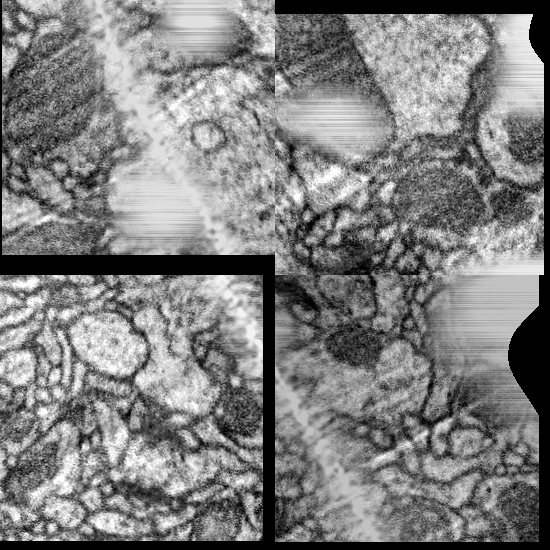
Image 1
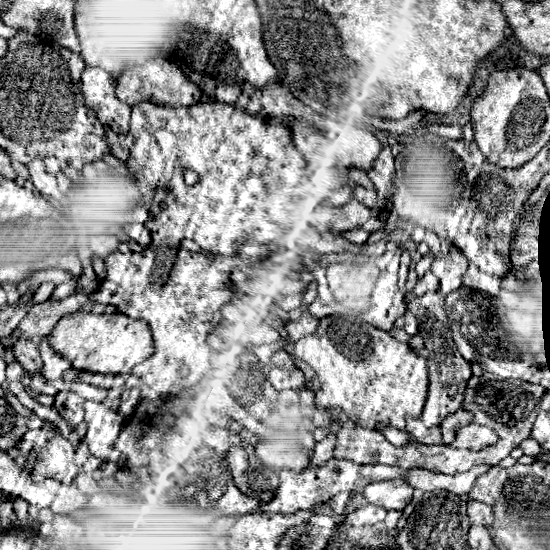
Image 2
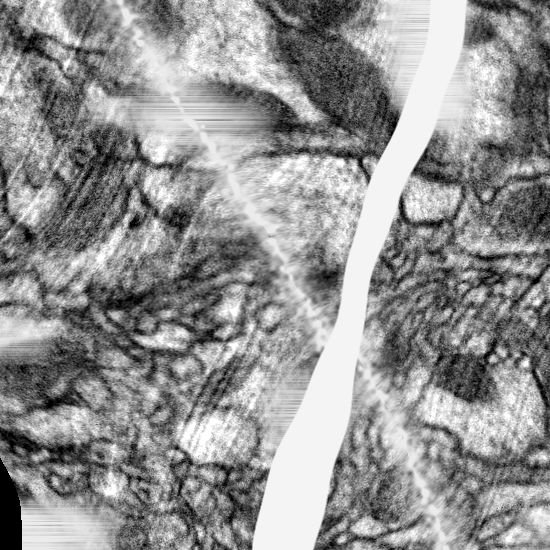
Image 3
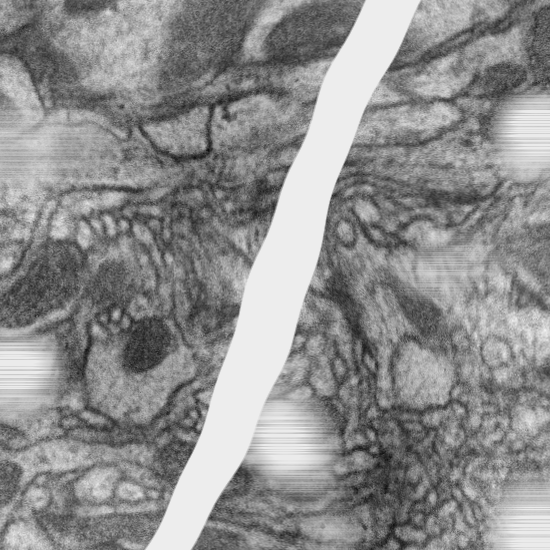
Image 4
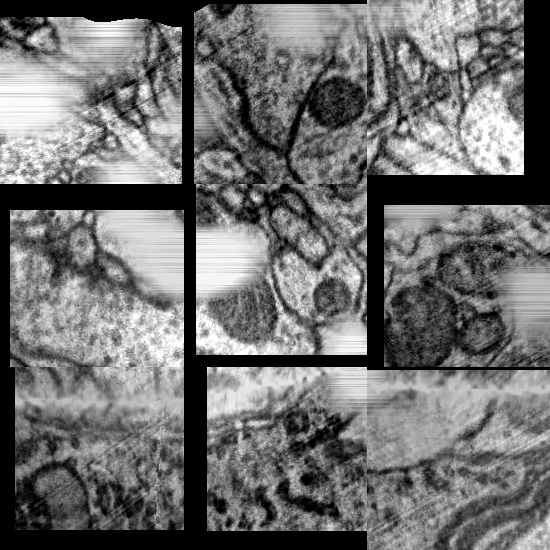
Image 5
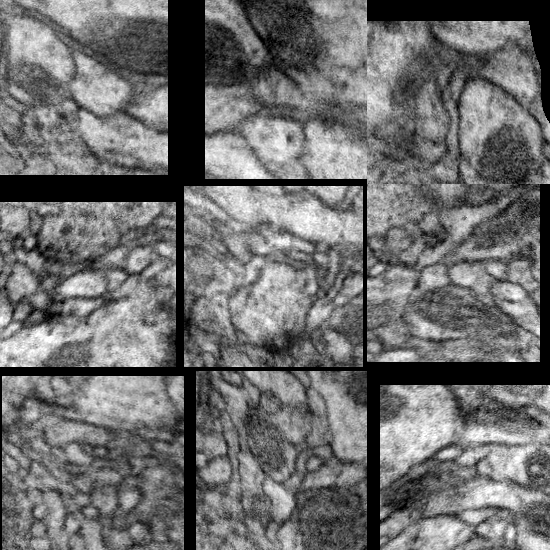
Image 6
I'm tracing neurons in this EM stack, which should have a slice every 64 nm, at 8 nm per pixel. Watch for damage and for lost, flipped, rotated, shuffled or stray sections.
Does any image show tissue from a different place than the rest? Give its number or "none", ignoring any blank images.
5

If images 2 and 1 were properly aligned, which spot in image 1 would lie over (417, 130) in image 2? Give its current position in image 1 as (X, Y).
(414, 154)

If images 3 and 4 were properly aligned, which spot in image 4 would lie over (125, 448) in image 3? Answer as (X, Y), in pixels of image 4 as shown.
(497, 375)

